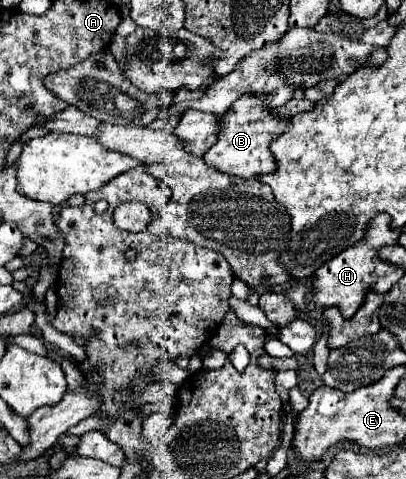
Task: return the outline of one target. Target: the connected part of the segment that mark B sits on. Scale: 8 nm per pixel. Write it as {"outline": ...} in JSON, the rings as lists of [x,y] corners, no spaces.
{"outline":[[[240,96],[240,100],[230,106],[230,110],[222,116],[216,144],[204,154],[210,166],[240,178],[260,178],[276,170],[276,160],[268,146],[276,136],[280,136],[280,132],[286,132],[290,120],[274,116],[272,108],[266,106],[268,102],[270,96]]]}

